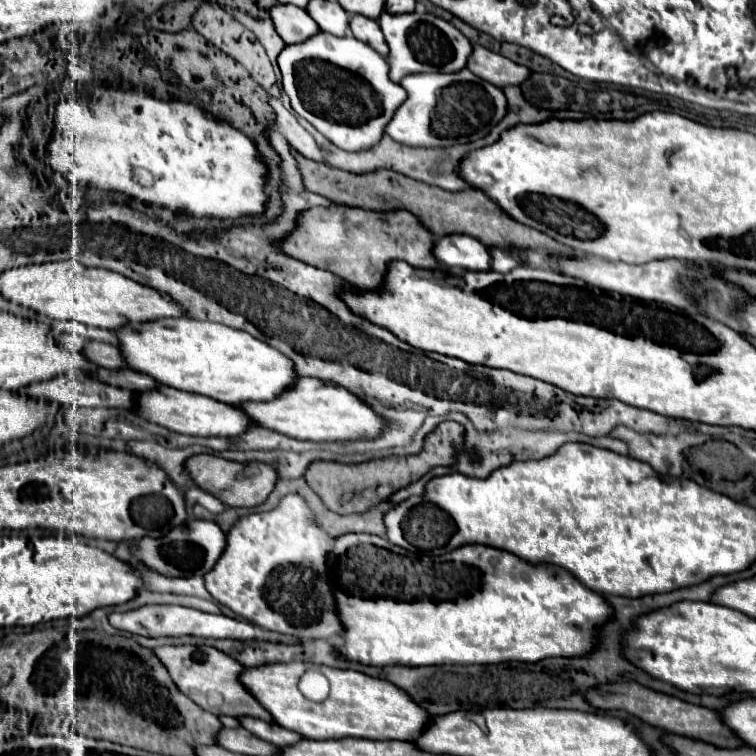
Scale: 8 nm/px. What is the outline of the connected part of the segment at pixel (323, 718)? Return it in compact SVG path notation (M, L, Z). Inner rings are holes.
M272 662L254 668L244 668L240 674L240 682L260 698L260 704L278 726L286 730L294 730L304 738L320 738L318 734L326 734L322 738L370 738L370 740L412 740L418 732L428 724L428 712L416 706L410 696L396 688L394 684L366 676L356 670L338 670L330 666L318 666L318 670L330 680L330 696L324 704L314 704L302 696L298 690L298 678L304 674L308 666L304 662Z

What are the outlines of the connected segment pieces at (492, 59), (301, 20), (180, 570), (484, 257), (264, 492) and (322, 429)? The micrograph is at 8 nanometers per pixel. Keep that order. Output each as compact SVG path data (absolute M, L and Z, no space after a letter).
M480 44L472 46L472 56L468 58L466 68L472 70L472 74L476 74L478 78L484 78L486 82L492 82L498 88L510 84L518 86L530 76L530 70L526 66L516 64Z
M276 4L270 8L270 18L274 22L276 32L286 44L304 42L312 38L316 32L320 32L318 24L308 16L308 12L300 10L298 6Z
M190 520L188 528L176 528L164 538L142 538L134 548L136 558L144 560L148 568L158 570L164 576L204 576L216 564L226 548L226 534L212 520Z
M452 234L446 238L438 238L434 256L444 266L454 268L454 270L476 270L476 272L492 270L492 256L490 256L488 246L464 234Z
M198 454L198 456L188 458L186 470L200 488L220 498L226 506L244 506L244 508L260 506L278 482L278 474L274 466L268 466L264 462L238 464L238 462L230 462L230 460L212 456L212 454Z
M296 378L296 386L292 386L292 390L284 390L280 398L274 398L272 402L244 402L240 404L240 410L254 418L252 424L296 440L344 442L356 438L376 438L384 430L384 420L376 416L368 404L346 388L316 378Z

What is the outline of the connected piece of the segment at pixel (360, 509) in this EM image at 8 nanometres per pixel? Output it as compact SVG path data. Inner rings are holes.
M442 422L428 436L424 438L424 446L418 454L388 456L382 460L370 460L370 462L360 462L360 464L316 460L310 464L304 478L332 512L364 514L376 504L390 498L390 494L394 494L396 490L406 488L408 484L420 480L434 466L452 466L456 462L456 454L464 450L464 428L458 422Z

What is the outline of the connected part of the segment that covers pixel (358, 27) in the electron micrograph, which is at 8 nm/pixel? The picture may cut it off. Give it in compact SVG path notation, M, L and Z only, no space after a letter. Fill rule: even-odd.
M352 14L350 16L350 30L356 40L372 46L380 56L388 56L388 46L386 46L386 40L384 40L382 30L376 20Z

